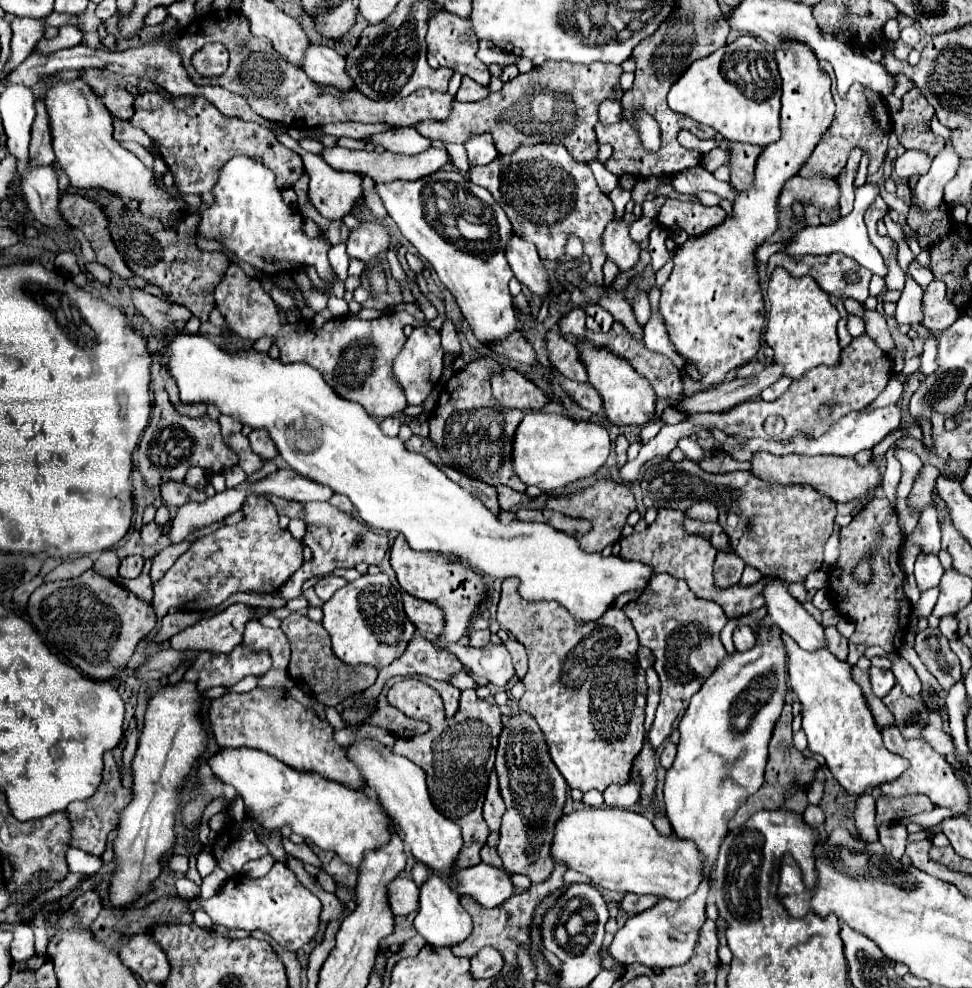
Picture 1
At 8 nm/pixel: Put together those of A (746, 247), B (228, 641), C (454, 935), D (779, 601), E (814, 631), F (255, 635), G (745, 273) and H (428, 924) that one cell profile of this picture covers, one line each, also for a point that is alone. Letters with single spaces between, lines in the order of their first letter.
A G
B
C H
D E
F

